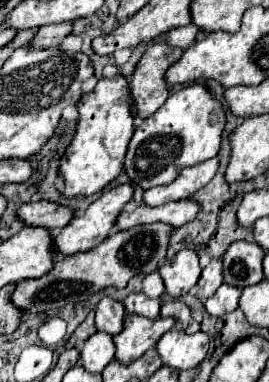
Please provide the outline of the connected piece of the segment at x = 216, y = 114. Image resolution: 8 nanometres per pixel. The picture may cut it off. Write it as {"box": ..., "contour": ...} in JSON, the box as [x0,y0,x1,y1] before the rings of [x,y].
{"box":[124,84,224,190],"contour":[[[190,84],[174,90],[164,106],[160,106],[152,118],[140,120],[134,130],[124,158],[124,172],[130,178],[130,184],[140,186],[142,190],[162,186],[176,180],[180,170],[214,158],[220,150],[224,120],[224,110],[208,88]]]}

